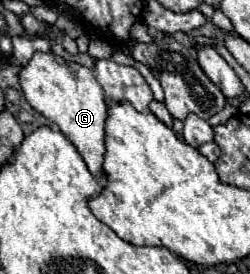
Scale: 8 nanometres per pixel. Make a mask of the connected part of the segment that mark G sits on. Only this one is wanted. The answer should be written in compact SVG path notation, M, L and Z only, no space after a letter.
M35 52L25 68L21 68L19 82L27 102L43 114L47 120L59 126L59 130L73 142L73 146L83 156L89 172L97 180L105 180L105 170L101 168L105 160L105 116L107 100L103 88L97 84L93 70L75 62L63 62L53 54Z

